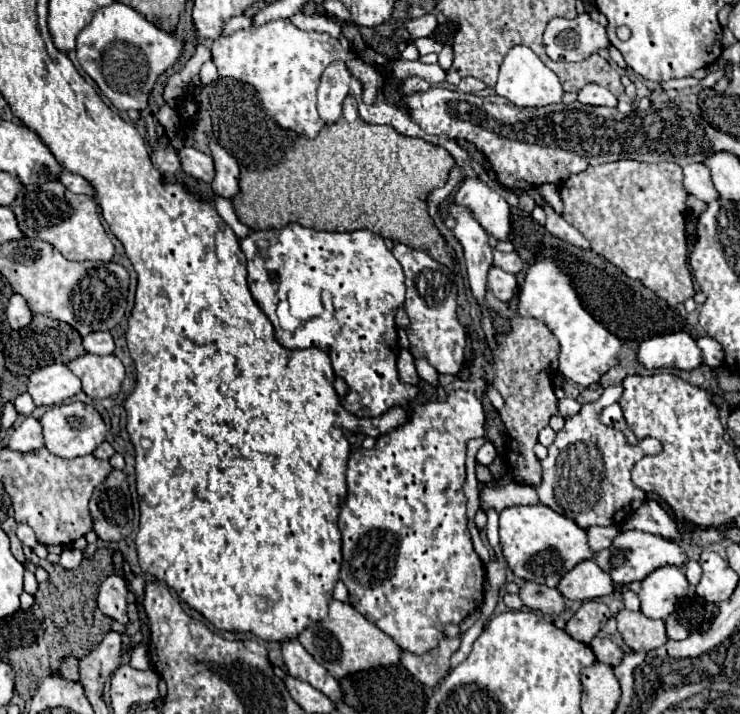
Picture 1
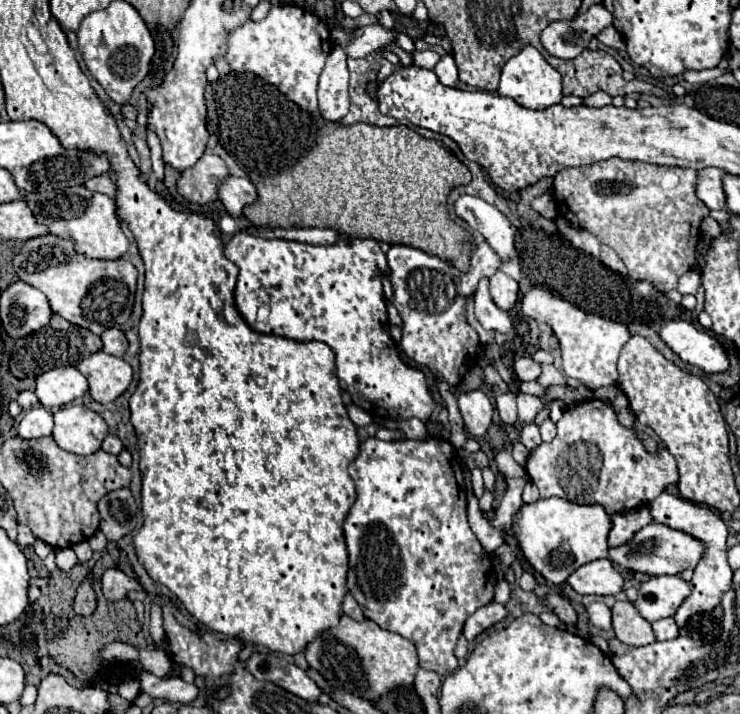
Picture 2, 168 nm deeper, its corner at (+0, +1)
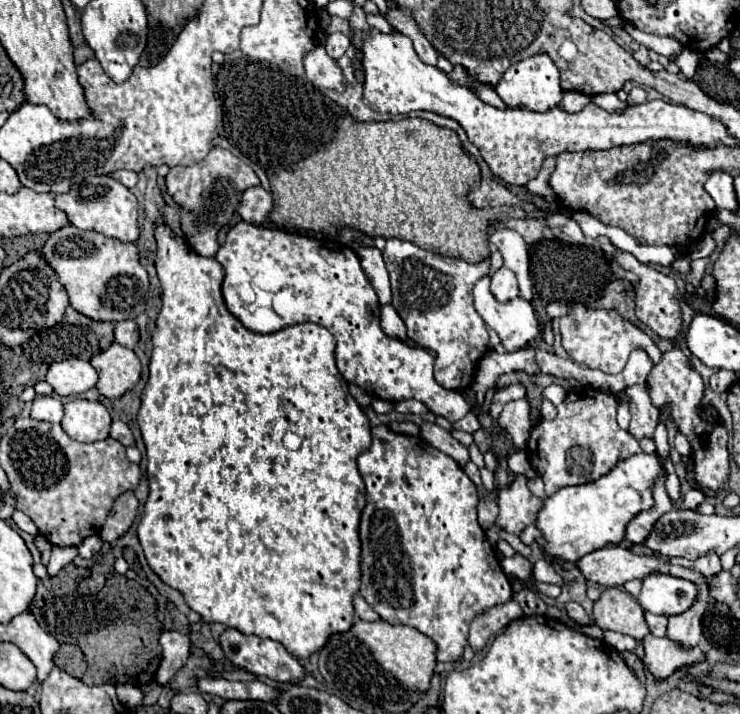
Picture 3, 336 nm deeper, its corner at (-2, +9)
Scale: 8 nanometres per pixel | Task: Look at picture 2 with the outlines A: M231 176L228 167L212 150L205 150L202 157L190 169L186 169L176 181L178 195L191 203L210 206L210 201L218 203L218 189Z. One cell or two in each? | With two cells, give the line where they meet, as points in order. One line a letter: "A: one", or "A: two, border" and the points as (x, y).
A: one

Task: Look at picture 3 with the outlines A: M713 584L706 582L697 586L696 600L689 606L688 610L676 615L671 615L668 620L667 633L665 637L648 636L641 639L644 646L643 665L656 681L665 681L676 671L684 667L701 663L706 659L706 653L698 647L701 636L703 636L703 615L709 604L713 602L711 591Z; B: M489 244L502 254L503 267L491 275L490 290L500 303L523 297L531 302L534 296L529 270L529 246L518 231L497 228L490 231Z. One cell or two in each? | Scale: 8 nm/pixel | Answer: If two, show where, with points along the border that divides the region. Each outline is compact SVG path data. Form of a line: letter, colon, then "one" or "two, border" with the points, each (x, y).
A: two, border (665, 637), (672, 638), (682, 645), (696, 645)
B: two, border (503, 266), (506, 266), (514, 273), (519, 295)

